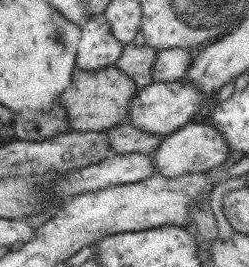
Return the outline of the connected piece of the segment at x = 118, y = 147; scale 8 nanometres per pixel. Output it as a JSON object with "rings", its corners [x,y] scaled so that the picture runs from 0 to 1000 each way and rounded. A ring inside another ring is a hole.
{"rings":[[[490,461],[466,476],[422,487],[438,539],[446,539],[446,566],[454,577],[502,573],[578,573],[606,577],[631,551],[639,551],[651,517],[647,502],[606,502],[534,479],[518,461]]]}

